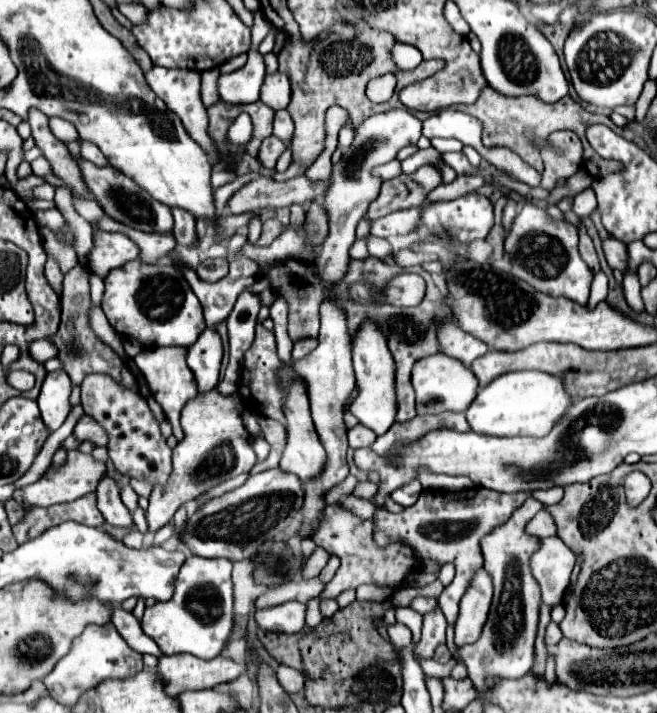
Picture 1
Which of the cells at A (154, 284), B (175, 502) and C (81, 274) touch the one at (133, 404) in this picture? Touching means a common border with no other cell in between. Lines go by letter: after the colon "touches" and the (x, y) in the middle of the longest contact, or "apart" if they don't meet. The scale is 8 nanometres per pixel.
A: apart
B: touches (171, 471)
C: touches (111, 377)

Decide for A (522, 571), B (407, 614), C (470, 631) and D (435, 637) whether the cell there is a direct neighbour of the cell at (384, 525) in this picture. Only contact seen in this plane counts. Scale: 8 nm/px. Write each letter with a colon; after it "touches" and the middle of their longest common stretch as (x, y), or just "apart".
A: touches (496, 528)
B: apart
C: touches (463, 593)
D: touches (443, 616)

